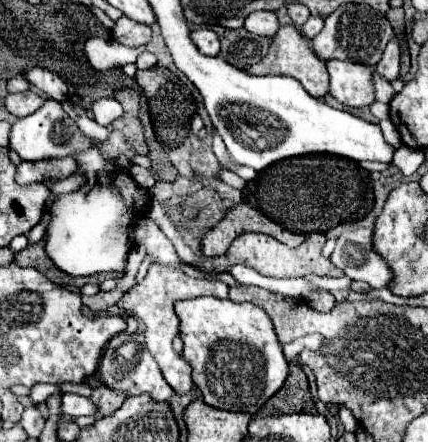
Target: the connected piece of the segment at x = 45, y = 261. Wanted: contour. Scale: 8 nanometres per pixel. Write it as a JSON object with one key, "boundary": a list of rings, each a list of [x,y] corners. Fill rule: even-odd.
{"boundary":[[[44,241],[30,245],[28,249],[16,253],[16,263],[22,267],[34,267],[42,275],[46,275],[50,281],[62,285],[62,287],[82,287],[86,283],[94,283],[91,277],[70,277],[66,273],[60,273],[58,267],[52,265],[52,261],[44,253]]]}

